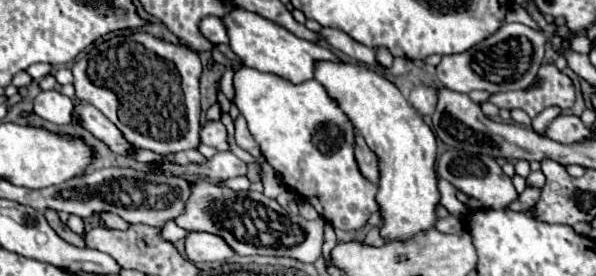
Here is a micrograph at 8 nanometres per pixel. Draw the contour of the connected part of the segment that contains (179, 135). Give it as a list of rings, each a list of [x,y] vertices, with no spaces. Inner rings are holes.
[[[148,32],[120,34],[114,46],[108,52],[94,54],[88,52],[84,58],[74,62],[74,88],[76,98],[94,104],[120,132],[122,136],[136,148],[146,148],[160,154],[174,154],[180,150],[196,148],[200,142],[200,78],[202,78],[202,62],[196,52],[170,44],[162,38],[156,38]]]

